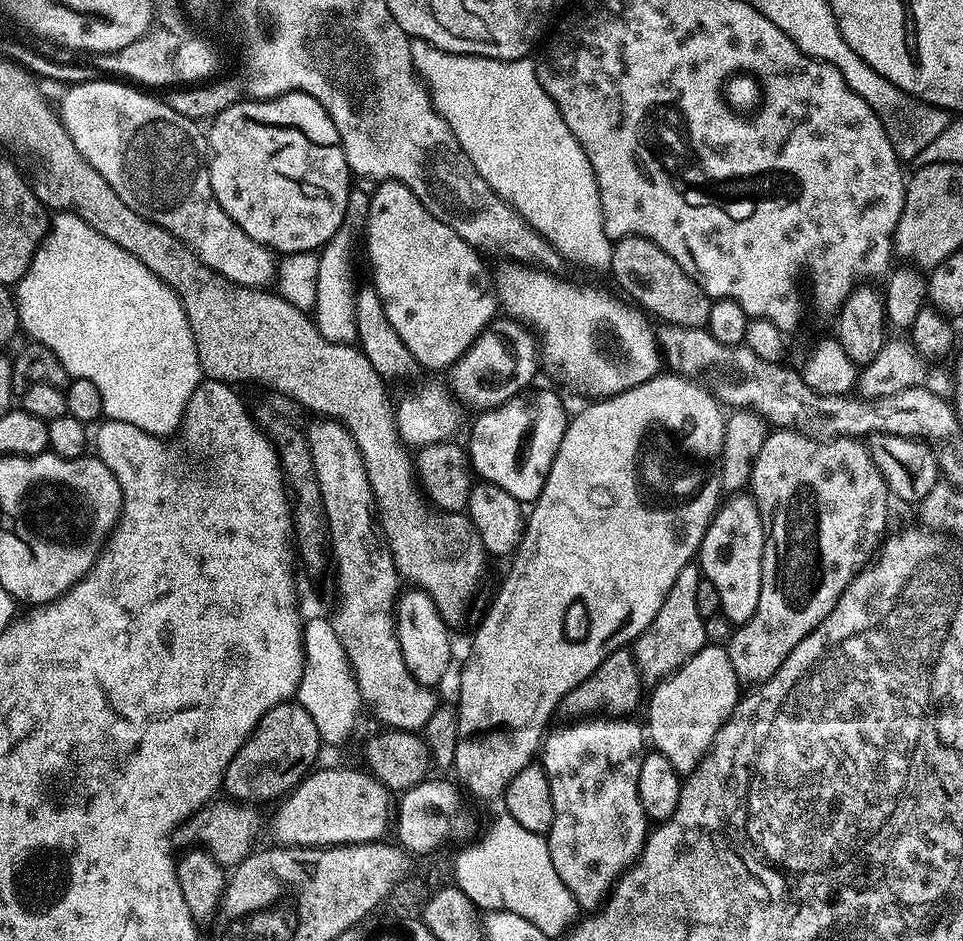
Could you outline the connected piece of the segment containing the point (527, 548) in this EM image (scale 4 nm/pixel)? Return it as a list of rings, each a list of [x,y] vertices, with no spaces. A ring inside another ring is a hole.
[[[658,374],[644,384],[634,386],[630,390],[620,392],[617,396],[605,396],[595,402],[588,402],[577,416],[573,415],[568,422],[568,429],[562,438],[562,446],[558,446],[558,454],[554,454],[554,462],[550,466],[550,474],[546,474],[546,482],[542,486],[542,494],[531,505],[524,521],[524,536],[516,551],[510,557],[512,565],[484,616],[484,621],[476,628],[472,636],[472,649],[468,652],[468,661],[460,672],[460,704],[455,705],[458,722],[458,746],[456,759],[463,760],[504,760],[505,777],[518,774],[520,768],[533,763],[532,756],[541,751],[542,741],[549,727],[548,719],[561,707],[566,693],[574,690],[586,678],[598,670],[598,666],[614,650],[631,645],[636,637],[642,635],[646,626],[654,622],[654,614],[658,614],[666,594],[670,594],[670,586],[674,586],[674,578],[678,578],[678,570],[697,559],[700,543],[710,526],[717,508],[722,503],[720,487],[720,455],[724,441],[725,413],[711,391],[699,388],[697,381],[679,374]],[[575,600],[581,600],[588,611],[588,633],[581,640],[567,640],[564,637],[564,619],[568,616],[568,607]]]

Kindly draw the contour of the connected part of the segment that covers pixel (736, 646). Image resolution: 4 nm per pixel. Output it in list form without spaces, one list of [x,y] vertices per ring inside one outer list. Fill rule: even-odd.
[[[772,430],[765,435],[762,450],[752,462],[750,495],[764,523],[762,590],[758,594],[758,610],[731,633],[726,647],[730,666],[741,685],[759,686],[780,669],[794,646],[834,610],[846,586],[877,555],[888,524],[890,493],[868,453],[867,443],[856,438],[821,442],[800,432]]]

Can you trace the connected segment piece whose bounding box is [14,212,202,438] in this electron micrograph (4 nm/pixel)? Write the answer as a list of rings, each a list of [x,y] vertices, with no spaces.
[[[56,212],[51,217],[48,235],[36,249],[27,274],[15,285],[14,295],[16,304],[20,308],[20,322],[23,331],[25,333],[28,331],[32,335],[29,337],[35,343],[44,344],[55,353],[64,369],[67,370],[69,377],[86,378],[90,382],[94,382],[94,386],[98,386],[104,403],[104,416],[107,419],[130,422],[134,426],[138,426],[138,430],[146,430],[150,434],[165,438],[171,437],[171,432],[173,435],[179,429],[184,420],[184,407],[188,405],[194,390],[202,382],[198,350],[194,346],[194,334],[190,330],[190,322],[186,318],[184,307],[175,290],[165,280],[159,280],[134,254],[122,250],[122,246],[110,242],[110,238],[98,234],[98,230],[94,230],[94,226],[82,222],[82,218],[78,218],[75,212]]]

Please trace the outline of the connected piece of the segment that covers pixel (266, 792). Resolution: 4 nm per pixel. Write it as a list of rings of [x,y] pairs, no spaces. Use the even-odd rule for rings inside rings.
[[[300,703],[274,706],[262,714],[258,726],[254,726],[238,754],[234,754],[230,766],[226,766],[223,791],[239,802],[279,801],[317,767],[320,746],[322,739],[318,727]]]

